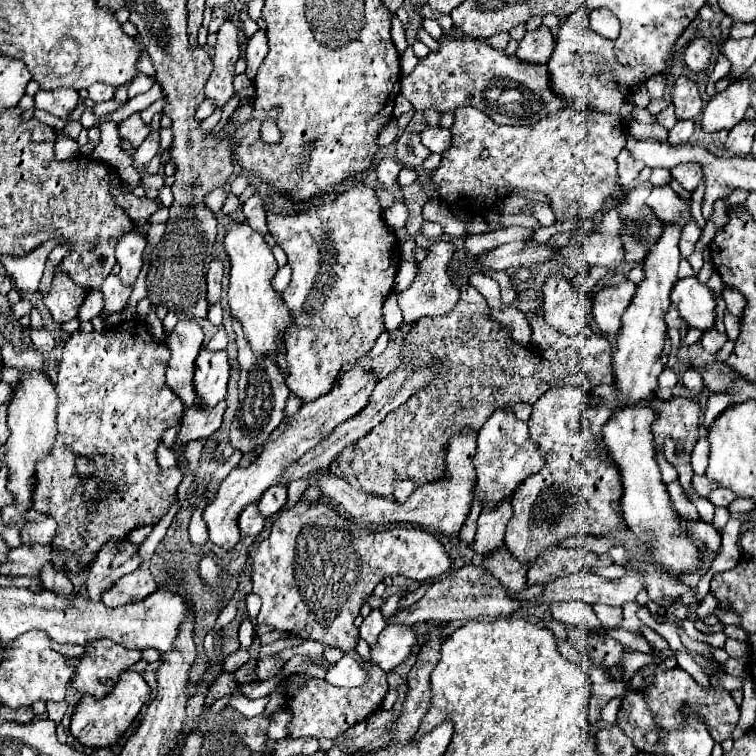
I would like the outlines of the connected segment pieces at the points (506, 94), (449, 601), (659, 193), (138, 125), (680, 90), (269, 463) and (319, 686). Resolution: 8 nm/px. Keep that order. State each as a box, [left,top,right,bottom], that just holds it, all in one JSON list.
[[401,26,567,126],[387,564,519,626],[647,186,691,224],[119,112,151,148],[671,76,703,120],[203,370,365,548],[287,666,387,738]]

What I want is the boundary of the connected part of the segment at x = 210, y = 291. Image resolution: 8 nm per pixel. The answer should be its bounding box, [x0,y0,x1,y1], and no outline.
[207,260,223,304]

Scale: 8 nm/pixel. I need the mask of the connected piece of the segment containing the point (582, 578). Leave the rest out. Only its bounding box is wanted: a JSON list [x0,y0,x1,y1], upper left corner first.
[541,572,645,606]

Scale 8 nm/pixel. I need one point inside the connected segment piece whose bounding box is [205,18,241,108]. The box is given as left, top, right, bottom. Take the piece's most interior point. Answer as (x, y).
(219, 86)

